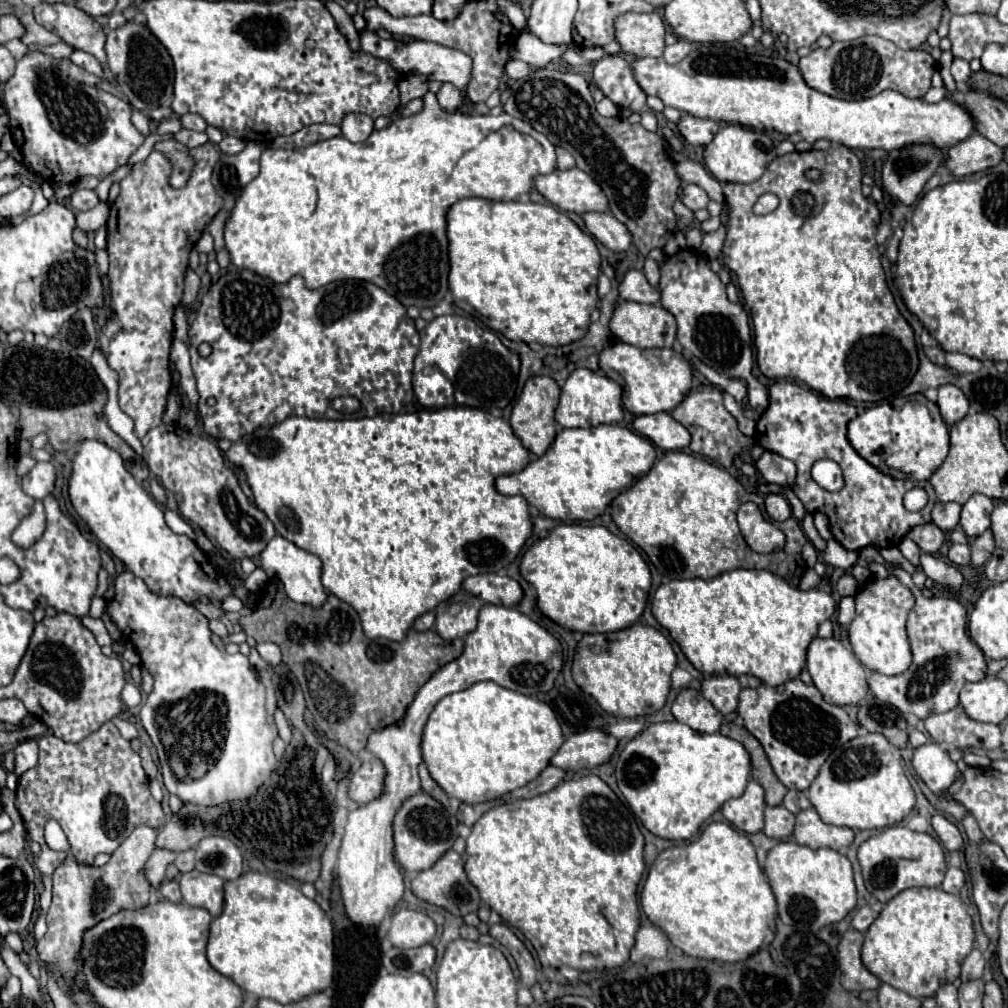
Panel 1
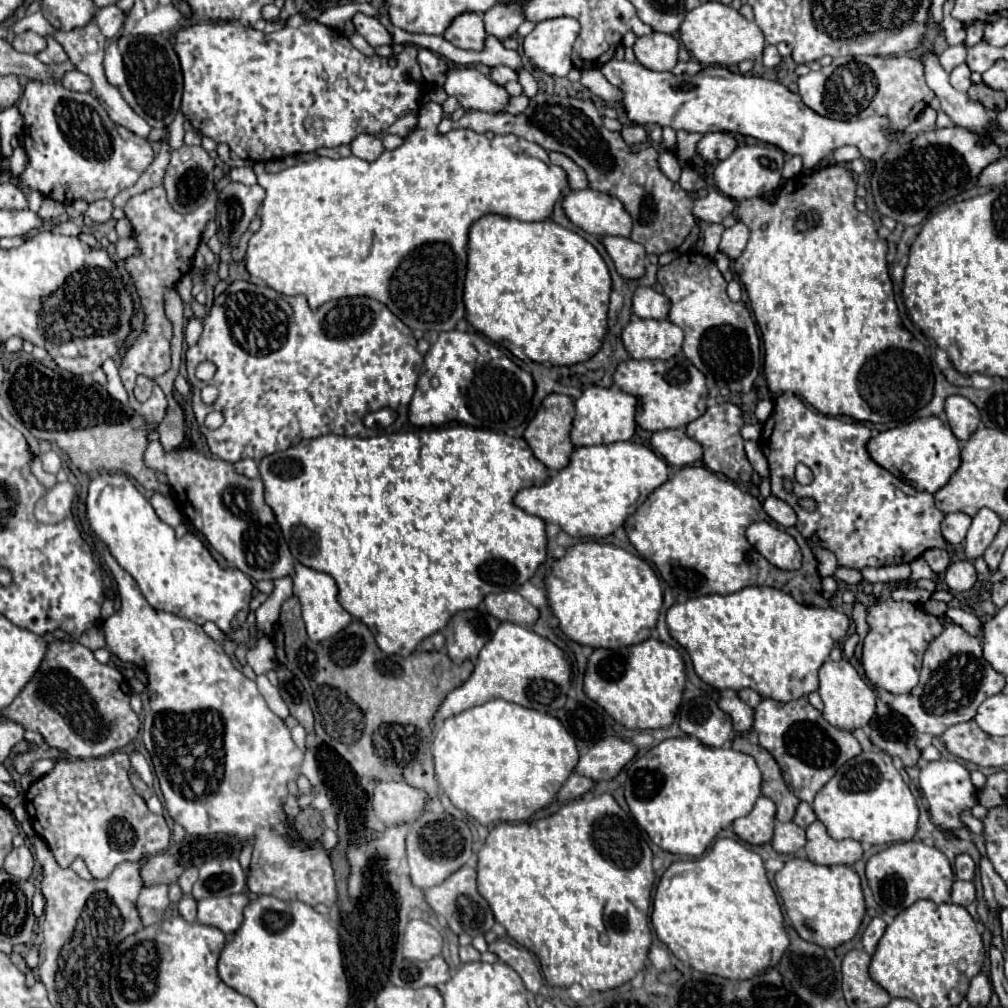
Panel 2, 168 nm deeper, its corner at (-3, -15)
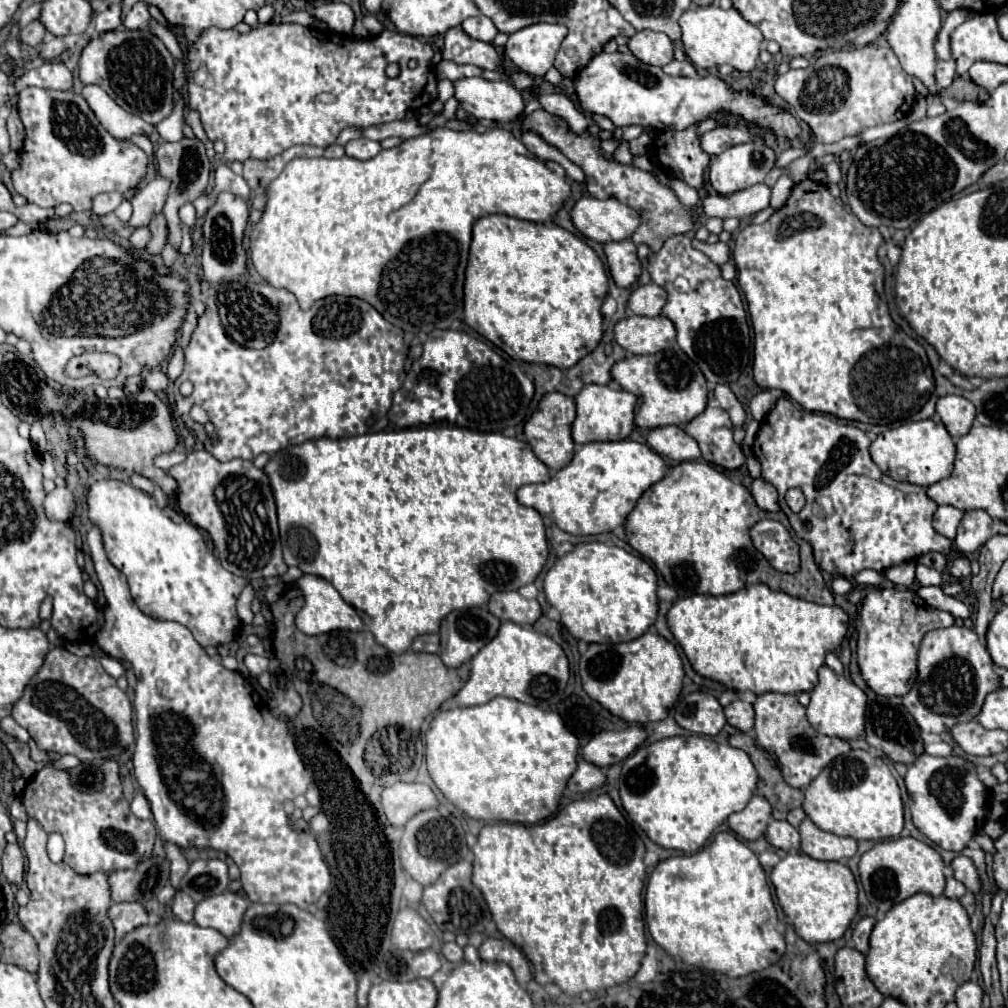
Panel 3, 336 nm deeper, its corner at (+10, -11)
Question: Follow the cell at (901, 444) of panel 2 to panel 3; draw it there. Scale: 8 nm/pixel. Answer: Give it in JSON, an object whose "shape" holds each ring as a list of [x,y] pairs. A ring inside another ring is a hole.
{"shape":[[[927,419],[917,423],[905,423],[881,433],[871,443],[871,457],[877,467],[895,481],[909,481],[913,485],[929,487],[951,475],[955,461],[955,443],[943,423]]]}

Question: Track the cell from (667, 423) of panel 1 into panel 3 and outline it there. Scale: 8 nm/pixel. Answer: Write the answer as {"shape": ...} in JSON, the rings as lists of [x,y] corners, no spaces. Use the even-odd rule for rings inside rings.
{"shape":[[[657,427],[647,435],[647,443],[659,455],[673,461],[693,461],[701,459],[701,449],[693,437],[689,437],[681,427]]]}

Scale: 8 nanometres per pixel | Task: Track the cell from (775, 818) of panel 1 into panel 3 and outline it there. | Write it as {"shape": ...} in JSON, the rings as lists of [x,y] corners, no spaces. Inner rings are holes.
{"shape":[[[771,821],[765,837],[777,849],[799,849],[799,831],[787,821]]]}

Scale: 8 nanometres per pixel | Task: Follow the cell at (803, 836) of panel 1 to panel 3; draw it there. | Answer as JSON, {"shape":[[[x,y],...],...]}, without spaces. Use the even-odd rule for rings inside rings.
{"shape":[[[809,817],[799,825],[801,851],[813,859],[821,861],[847,861],[857,851],[857,841],[853,837],[839,837],[819,829]]]}

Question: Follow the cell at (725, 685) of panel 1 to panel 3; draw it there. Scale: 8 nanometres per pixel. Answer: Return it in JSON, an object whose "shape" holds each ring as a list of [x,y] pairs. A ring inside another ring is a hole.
{"shape":[[[733,701],[731,705],[725,707],[725,717],[727,717],[727,723],[733,725],[735,729],[739,731],[751,731],[753,729],[753,723],[755,723],[755,711],[753,711],[753,705],[751,703],[745,703],[745,701]]]}

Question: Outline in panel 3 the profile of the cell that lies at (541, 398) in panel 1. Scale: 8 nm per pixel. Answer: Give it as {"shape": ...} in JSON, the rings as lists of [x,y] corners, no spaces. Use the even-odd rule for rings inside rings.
{"shape":[[[547,393],[541,403],[539,409],[531,415],[531,419],[525,423],[525,435],[527,441],[533,449],[533,453],[551,469],[551,471],[559,471],[561,467],[565,467],[565,463],[569,463],[569,459],[573,459],[573,437],[571,437],[571,425],[575,421],[575,401],[563,393]]]}

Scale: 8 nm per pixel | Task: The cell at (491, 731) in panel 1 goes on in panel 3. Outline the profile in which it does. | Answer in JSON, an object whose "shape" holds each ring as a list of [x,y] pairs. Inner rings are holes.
{"shape":[[[495,697],[485,705],[439,711],[429,725],[425,739],[425,757],[431,779],[455,807],[479,821],[509,821],[533,825],[551,817],[559,807],[563,791],[567,789],[567,781],[577,769],[579,741],[565,727],[561,715],[509,697]]]}

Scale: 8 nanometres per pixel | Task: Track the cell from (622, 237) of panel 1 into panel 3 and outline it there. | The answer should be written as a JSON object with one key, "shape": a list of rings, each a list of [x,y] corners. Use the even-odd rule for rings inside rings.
{"shape":[[[625,239],[625,241],[607,243],[603,245],[603,249],[607,255],[611,277],[617,283],[617,287],[625,287],[625,289],[633,287],[641,275],[641,263],[637,259],[635,243]]]}

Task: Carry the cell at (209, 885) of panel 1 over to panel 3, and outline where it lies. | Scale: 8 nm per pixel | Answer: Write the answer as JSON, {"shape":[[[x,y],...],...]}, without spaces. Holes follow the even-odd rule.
{"shape":[[[229,891],[203,899],[195,907],[195,923],[201,927],[213,927],[227,939],[233,939],[241,929],[241,919],[249,907],[247,897],[233,895]]]}

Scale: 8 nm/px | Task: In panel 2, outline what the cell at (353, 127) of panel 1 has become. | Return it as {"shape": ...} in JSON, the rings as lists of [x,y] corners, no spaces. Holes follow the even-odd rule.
{"shape":[[[362,133],[350,143],[350,149],[352,149],[352,155],[366,159],[366,161],[374,161],[384,151],[384,145],[382,145],[380,137],[370,135],[370,133]]]}

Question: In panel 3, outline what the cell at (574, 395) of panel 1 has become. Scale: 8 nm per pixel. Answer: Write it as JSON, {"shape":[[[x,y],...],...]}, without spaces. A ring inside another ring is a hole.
{"shape":[[[585,385],[575,397],[577,419],[573,423],[575,443],[593,443],[593,441],[621,441],[627,439],[633,431],[633,411],[637,397],[623,389],[613,389],[609,385]]]}

